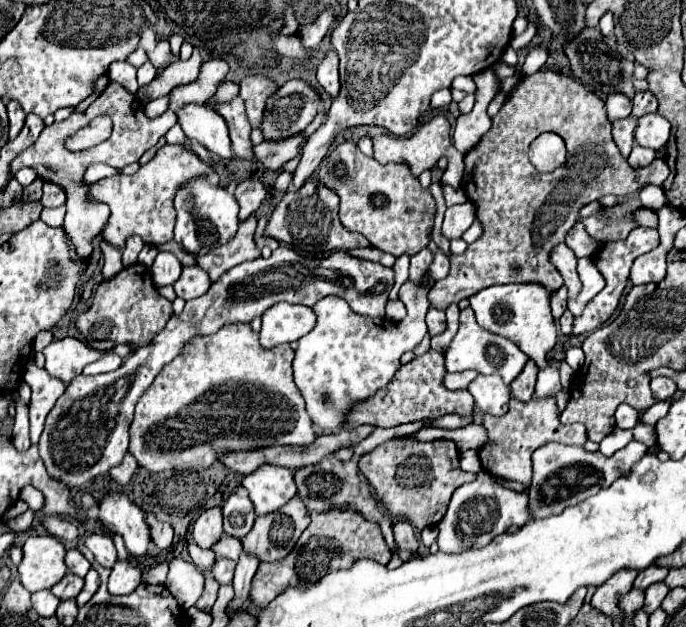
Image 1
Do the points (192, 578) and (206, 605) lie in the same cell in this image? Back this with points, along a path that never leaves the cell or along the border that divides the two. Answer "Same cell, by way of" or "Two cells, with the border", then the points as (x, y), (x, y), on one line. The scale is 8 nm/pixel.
Two cells, with the border (195, 607), (195, 603), (202, 597), (202, 594), (204, 593), (205, 574), (203, 573), (203, 571)

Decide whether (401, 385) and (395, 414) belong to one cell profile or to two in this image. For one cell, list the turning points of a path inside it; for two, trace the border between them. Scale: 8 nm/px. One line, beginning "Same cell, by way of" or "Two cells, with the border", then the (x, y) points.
Same cell, by way of (398, 400)

